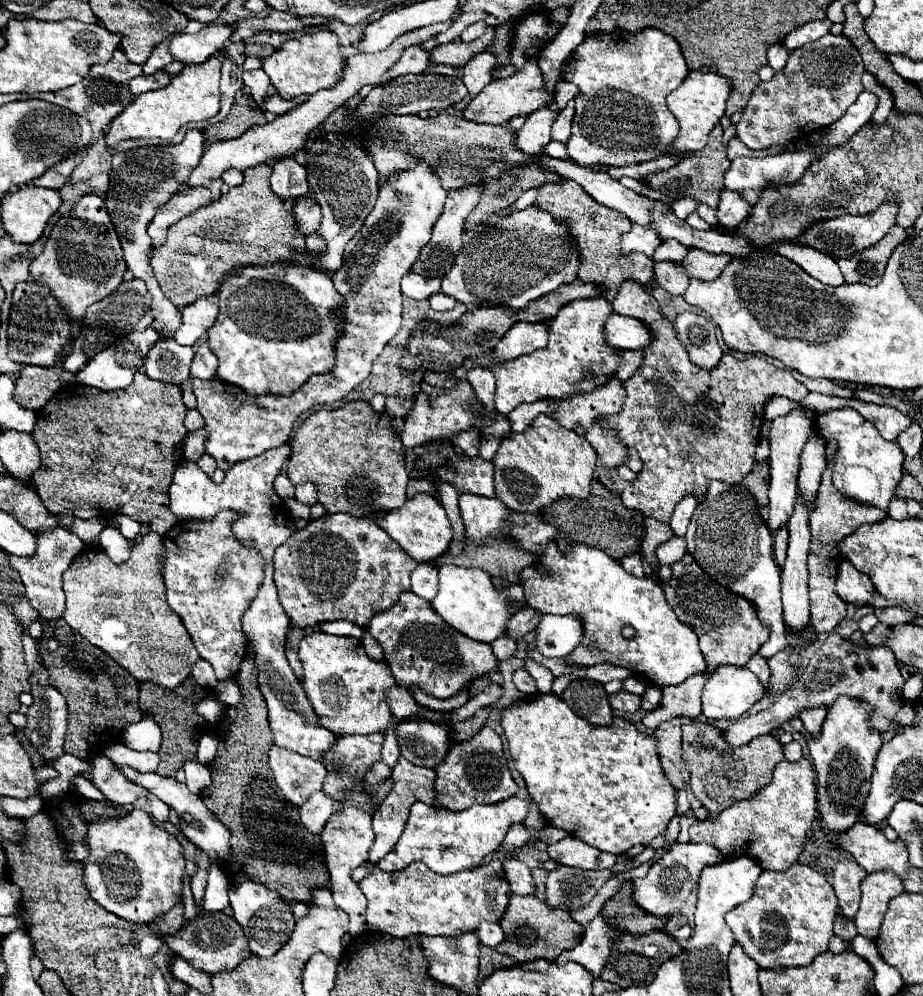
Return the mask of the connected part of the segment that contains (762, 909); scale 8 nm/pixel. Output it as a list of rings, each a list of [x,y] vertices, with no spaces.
[[[793,864],[787,870],[765,870],[755,886],[753,896],[727,912],[727,926],[735,934],[735,942],[761,968],[793,968],[809,966],[815,956],[823,954],[833,934],[833,918],[837,900],[833,886],[825,876],[805,864]]]

